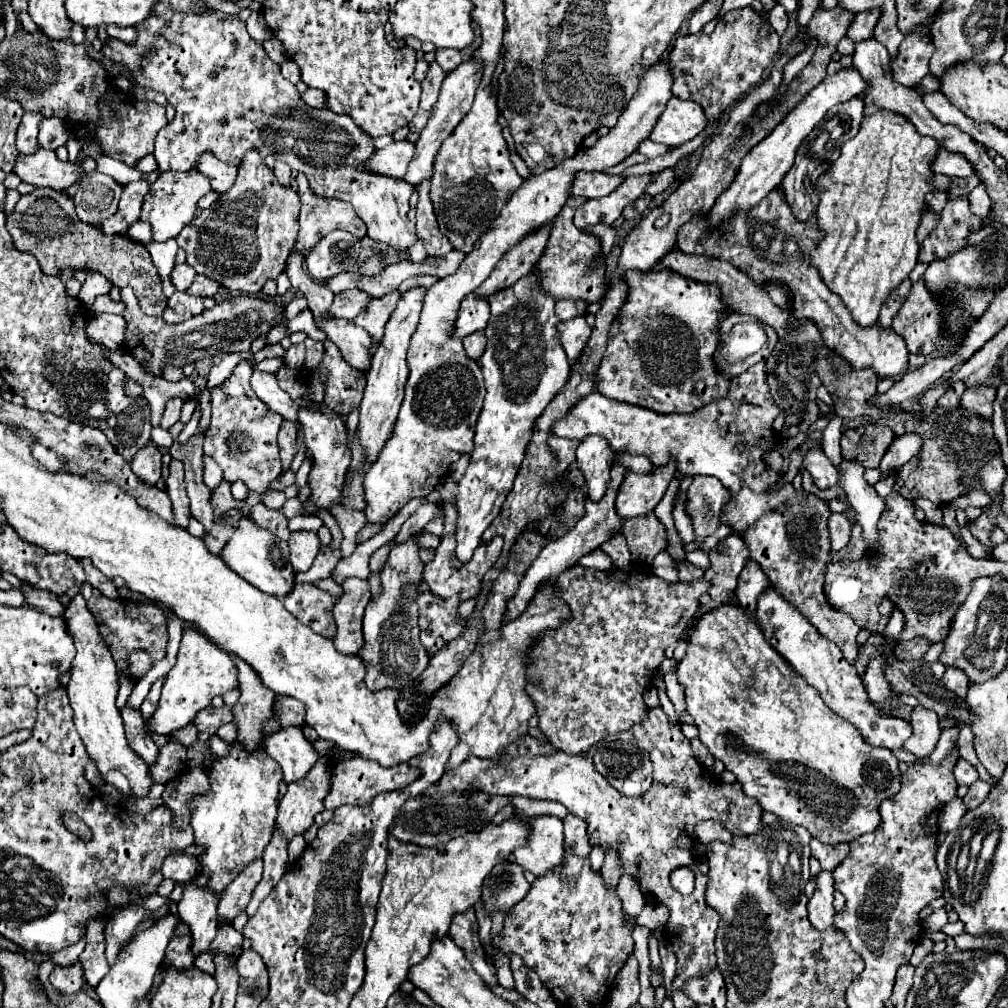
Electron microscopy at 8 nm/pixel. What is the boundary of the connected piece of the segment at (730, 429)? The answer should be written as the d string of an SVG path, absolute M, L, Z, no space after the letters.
M760 362L732 378L724 400L710 402L692 414L656 414L642 406L628 406L626 402L604 398L600 392L590 392L580 398L562 420L556 420L550 432L576 440L596 434L606 438L616 454L642 454L648 456L654 466L666 466L674 460L676 472L684 476L704 474L724 482L730 500L720 512L720 522L744 538L750 558L760 564L774 584L774 590L792 602L824 638L840 646L844 658L854 664L860 650L856 644L860 628L848 614L834 610L824 596L826 564L832 560L828 534L828 518L832 512L828 502L814 494L798 492L788 482L778 490L768 488L782 478L764 462L764 456L778 444L772 422L782 412L784 408L770 398L764 362Z

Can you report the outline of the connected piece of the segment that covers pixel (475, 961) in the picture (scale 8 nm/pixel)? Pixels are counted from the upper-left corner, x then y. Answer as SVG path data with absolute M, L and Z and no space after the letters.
M470 908L468 912L458 912L452 918L454 920L448 934L452 934L452 938L464 950L466 958L470 960L474 970L482 976L482 980L488 984L498 984L498 976L494 974L494 968L488 962L484 962L484 952L482 952L484 948L478 938L478 920L474 908Z

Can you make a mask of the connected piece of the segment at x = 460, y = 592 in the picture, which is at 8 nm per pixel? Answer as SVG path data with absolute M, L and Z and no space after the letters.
M454 534L446 536L442 540L442 544L438 546L436 550L436 556L430 564L424 566L424 582L428 586L428 590L438 596L438 598L450 598L450 596L458 596L460 602L468 600L468 598L474 598L478 592L480 592L480 586L482 586L482 576L494 566L494 562L498 560L500 552L502 552L502 546L504 546L504 540L500 536L496 536L492 542L488 542L486 546L480 544L476 550L474 550L474 556L470 562L462 564L460 568L454 568L452 566L452 556L454 556L454 548L456 548L456 538Z

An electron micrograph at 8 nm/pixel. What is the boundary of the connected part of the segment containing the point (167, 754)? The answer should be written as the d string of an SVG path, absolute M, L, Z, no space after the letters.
M170 740L168 744L164 744L160 748L158 762L150 766L154 782L162 782L162 784L182 774L184 768L186 768L186 748L176 740Z

